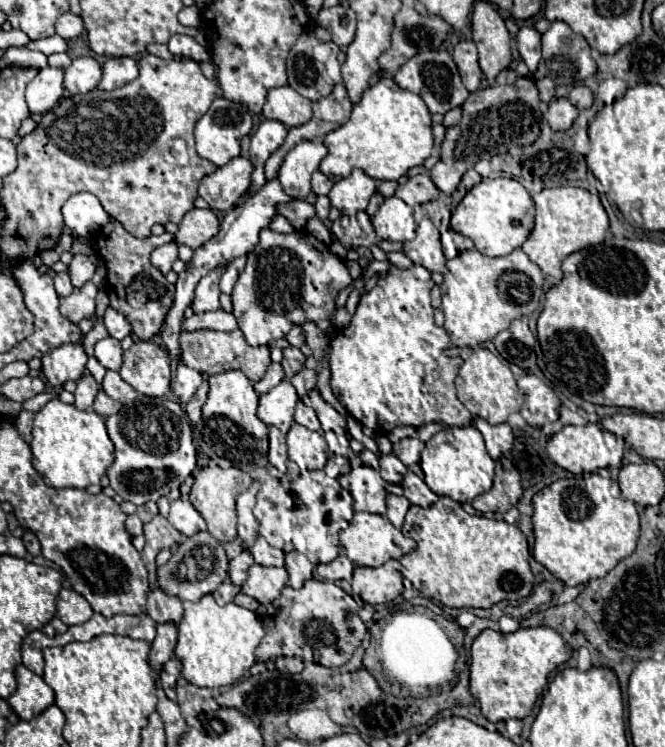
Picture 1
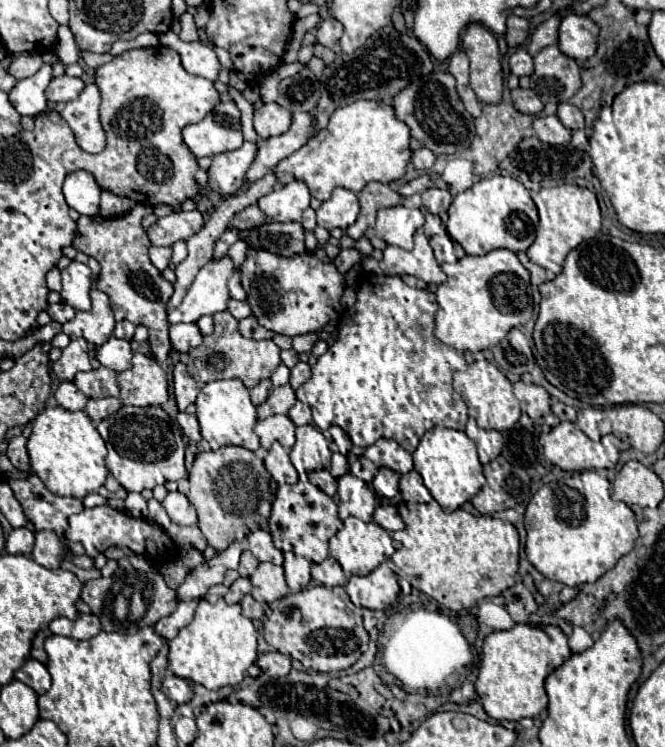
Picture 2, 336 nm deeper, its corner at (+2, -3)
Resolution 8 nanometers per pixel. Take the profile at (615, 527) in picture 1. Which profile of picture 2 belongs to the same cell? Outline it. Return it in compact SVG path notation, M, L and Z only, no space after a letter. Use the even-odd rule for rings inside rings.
M594 470L576 472L570 478L542 486L526 506L526 556L530 564L548 580L566 586L596 582L604 572L628 554L638 540L634 512L612 498L608 478Z

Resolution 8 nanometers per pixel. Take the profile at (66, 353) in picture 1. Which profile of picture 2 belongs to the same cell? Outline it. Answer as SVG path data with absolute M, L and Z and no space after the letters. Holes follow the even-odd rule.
M76 338L72 340L64 350L58 362L52 364L54 374L60 380L74 380L76 372L80 370L90 370L90 356L88 356L88 344L84 338Z

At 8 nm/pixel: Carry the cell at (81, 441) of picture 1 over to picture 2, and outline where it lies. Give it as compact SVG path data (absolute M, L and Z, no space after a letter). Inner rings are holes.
M60 406L44 408L32 422L32 434L26 448L32 472L56 496L72 496L82 500L106 482L106 444L86 412L70 412Z

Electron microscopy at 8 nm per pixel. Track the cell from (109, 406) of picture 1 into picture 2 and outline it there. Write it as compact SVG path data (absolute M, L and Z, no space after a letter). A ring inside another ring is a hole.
M92 398L86 404L86 414L98 424L100 420L112 416L120 406L122 406L122 402L118 398L96 398L96 400Z

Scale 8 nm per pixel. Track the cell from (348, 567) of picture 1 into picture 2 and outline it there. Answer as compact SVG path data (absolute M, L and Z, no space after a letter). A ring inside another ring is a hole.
M326 558L320 564L312 564L312 578L328 588L346 586L346 582L348 582L342 566L334 558Z

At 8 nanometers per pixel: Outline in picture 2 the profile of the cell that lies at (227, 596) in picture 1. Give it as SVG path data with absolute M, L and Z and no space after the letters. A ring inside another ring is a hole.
M238 578L238 580L230 586L230 592L224 596L224 600L226 600L228 604L236 604L236 602L240 602L246 594L250 594L250 590L252 590L252 582L250 582L248 578Z

